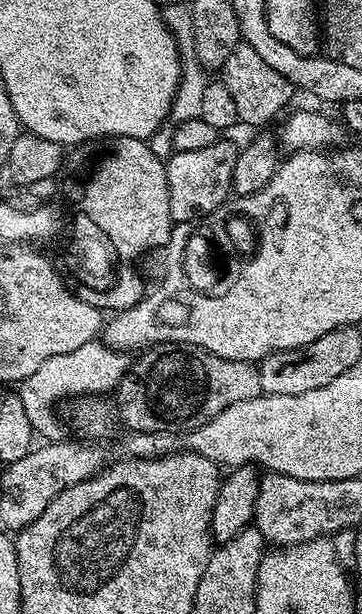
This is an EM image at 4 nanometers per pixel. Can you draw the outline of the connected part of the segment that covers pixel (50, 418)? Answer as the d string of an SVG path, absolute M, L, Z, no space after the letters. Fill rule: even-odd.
M94 340L72 352L51 356L45 360L38 371L33 372L17 388L34 433L38 437L43 436L42 439L46 441L58 441L62 434L53 406L65 398L84 397L86 394L107 394L115 390L128 373L127 358L128 355L124 351L113 350L102 341Z

